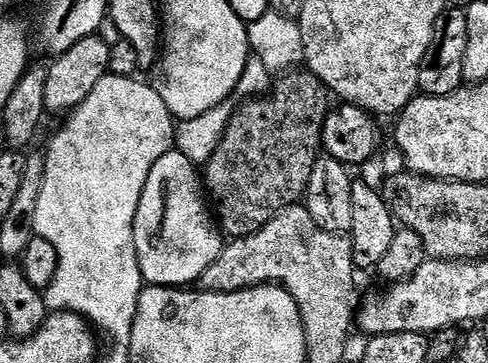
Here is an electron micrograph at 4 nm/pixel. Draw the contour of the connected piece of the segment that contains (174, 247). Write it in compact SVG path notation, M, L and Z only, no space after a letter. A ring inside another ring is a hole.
M178 150L166 152L161 158L157 158L157 166L149 170L149 178L137 206L135 245L137 262L141 266L144 281L148 285L161 288L191 286L194 285L191 284L194 280L195 283L202 281L205 270L209 270L209 266L213 266L213 262L217 262L217 258L223 253L225 240L205 199L205 184L201 179L200 169Z

